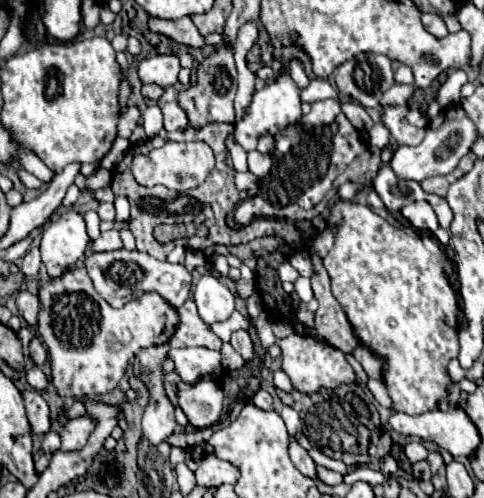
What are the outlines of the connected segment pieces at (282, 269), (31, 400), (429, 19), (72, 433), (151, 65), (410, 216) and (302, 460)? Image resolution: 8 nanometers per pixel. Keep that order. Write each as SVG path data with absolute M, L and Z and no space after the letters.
M284 261L283 264L277 268L277 272L279 272L281 282L295 282L295 280L299 278L299 272L297 272L288 261Z
M25 390L21 392L27 418L31 424L33 434L47 434L51 430L51 420L49 420L49 406L43 400L43 396L37 390Z
M435 12L423 14L423 24L425 24L425 28L427 28L433 36L437 36L437 38L443 38L443 36L449 34L449 32L447 32L447 26L445 26L445 22L443 22L443 18L441 18L439 14L435 14Z
M85 414L79 418L71 418L61 432L61 450L63 452L77 452L79 448L83 448L87 444L87 438L91 434L91 430L95 428L95 422Z
M157 54L151 58L141 60L137 72L143 84L157 84L161 88L173 86L179 76L179 58L175 54Z
M419 200L419 202L413 202L413 204L405 206L405 208L401 210L401 214L403 214L417 230L433 232L433 230L439 226L433 208L431 208L425 200Z
M293 436L289 438L289 458L291 458L291 462L295 464L295 468L297 468L301 474L305 474L305 476L309 476L309 478L315 476L315 462L313 462L311 456L307 454L307 450L297 444L297 440L295 440Z

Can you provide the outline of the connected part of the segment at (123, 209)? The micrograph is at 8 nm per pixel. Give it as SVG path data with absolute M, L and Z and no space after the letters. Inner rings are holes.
M119 196L115 200L115 208L117 208L117 222L129 222L129 200L125 196Z

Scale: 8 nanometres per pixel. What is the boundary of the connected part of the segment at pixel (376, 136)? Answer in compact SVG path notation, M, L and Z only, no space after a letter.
M375 124L369 130L369 144L377 146L377 148L385 148L389 142L389 130L383 124Z

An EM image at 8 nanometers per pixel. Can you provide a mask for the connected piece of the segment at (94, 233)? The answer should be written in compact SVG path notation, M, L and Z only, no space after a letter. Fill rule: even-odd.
M85 212L83 214L83 220L87 224L87 234L91 240L97 240L99 238L99 216L95 212Z

